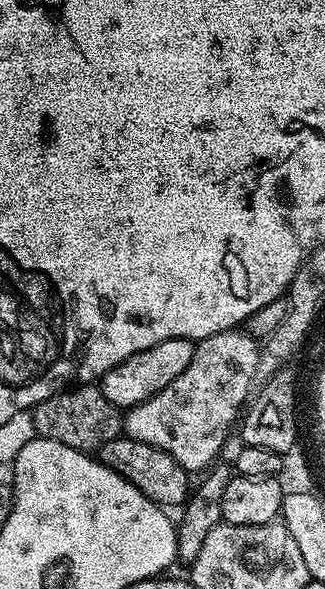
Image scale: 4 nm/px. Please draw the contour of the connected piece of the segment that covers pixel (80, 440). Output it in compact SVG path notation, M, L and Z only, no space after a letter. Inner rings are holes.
M81 383L76 387L78 389L66 387L59 393L52 393L33 406L31 412L37 436L55 439L55 443L63 443L82 451L96 451L103 443L122 436L122 410L116 409L96 384Z

